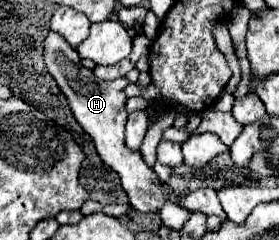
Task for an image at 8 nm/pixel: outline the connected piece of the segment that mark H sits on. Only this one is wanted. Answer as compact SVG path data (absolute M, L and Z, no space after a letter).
M49 32L47 42L45 42L45 64L47 64L47 70L51 72L51 76L61 86L63 94L67 96L75 120L93 138L97 154L101 156L101 160L107 166L111 166L111 170L115 170L119 174L121 186L129 198L131 208L135 208L137 212L159 212L161 206L169 200L169 202L173 202L185 210L203 212L207 216L219 216L221 222L225 222L227 216L221 210L221 204L217 202L217 192L213 188L201 188L201 190L189 192L179 200L179 196L173 192L173 188L169 188L169 184L161 182L161 178L155 174L155 170L151 166L147 166L141 152L133 152L125 146L125 122L127 122L125 88L129 84L127 78L117 78L113 82L105 82L105 80L95 78L93 70L81 66L79 54L73 48L69 48L67 42L63 42L63 38L55 32Z

